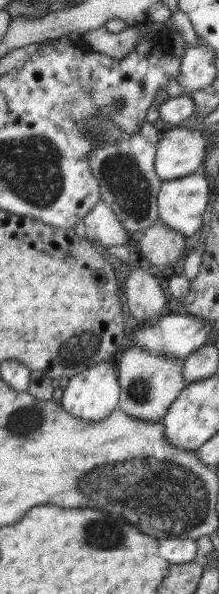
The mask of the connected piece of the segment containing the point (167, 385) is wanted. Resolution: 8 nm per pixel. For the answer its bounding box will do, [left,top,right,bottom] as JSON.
[117,346,185,422]

